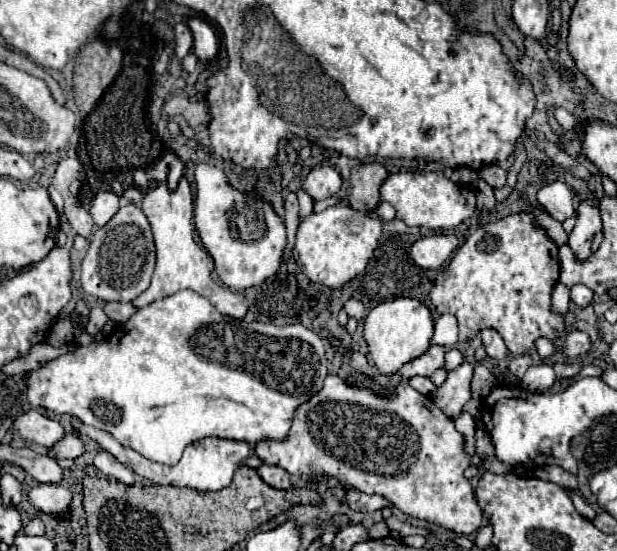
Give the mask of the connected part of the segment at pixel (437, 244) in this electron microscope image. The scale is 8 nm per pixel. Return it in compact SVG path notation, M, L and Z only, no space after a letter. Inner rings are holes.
M438 233L438 235L426 235L420 237L410 253L412 259L424 267L424 269L438 269L442 267L442 263L454 253L454 249L458 247L458 237L452 233Z

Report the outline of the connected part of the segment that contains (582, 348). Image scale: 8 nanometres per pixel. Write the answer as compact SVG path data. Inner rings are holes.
M570 331L566 333L564 337L564 345L562 345L562 351L564 355L568 357L580 357L580 355L586 355L590 351L590 337L582 331Z

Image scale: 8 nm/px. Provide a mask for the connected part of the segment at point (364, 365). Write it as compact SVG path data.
M360 351L352 353L350 365L352 365L352 369L354 369L356 373L360 373L360 375L366 375L366 377L372 377L372 367L370 367L368 359L366 359L366 357L364 357Z

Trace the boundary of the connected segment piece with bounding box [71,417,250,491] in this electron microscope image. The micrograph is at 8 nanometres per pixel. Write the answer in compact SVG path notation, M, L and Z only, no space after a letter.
M73 417L71 424L79 435L84 435L98 441L102 445L102 449L110 451L118 461L122 461L124 465L132 467L134 473L138 473L140 477L156 483L156 485L178 485L178 487L190 487L196 491L218 491L224 489L226 485L230 485L232 475L236 471L236 467L250 455L250 445L244 441L232 441L232 439L216 439L216 437L204 437L200 441L190 443L184 449L184 455L180 459L178 465L162 465L162 463L154 463L146 457L142 457L140 453L136 453L130 447L120 445L108 431L96 429L96 427L88 426L81 423L76 417Z

